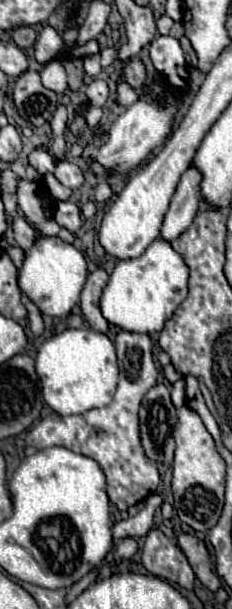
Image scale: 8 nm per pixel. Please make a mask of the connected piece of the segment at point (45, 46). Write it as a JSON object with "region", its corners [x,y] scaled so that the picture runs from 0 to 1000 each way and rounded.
{"region":[[[194,43],[151,69],[151,99],[168,105],[194,105],[211,99],[237,99],[272,85],[280,85],[272,62],[220,43]]]}

